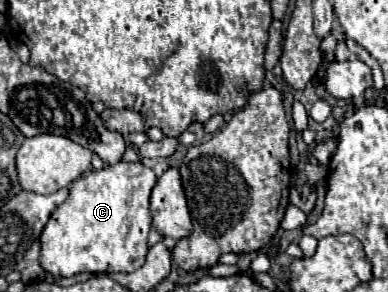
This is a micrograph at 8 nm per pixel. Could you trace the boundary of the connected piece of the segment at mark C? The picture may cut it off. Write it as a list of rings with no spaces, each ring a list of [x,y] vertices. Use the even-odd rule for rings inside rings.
[[[118,162],[114,166],[92,170],[90,174],[78,178],[70,186],[70,196],[64,204],[56,208],[50,216],[44,232],[40,236],[40,266],[52,276],[76,276],[82,272],[134,272],[146,260],[148,252],[148,232],[150,232],[150,192],[156,184],[156,174],[142,162]]]

